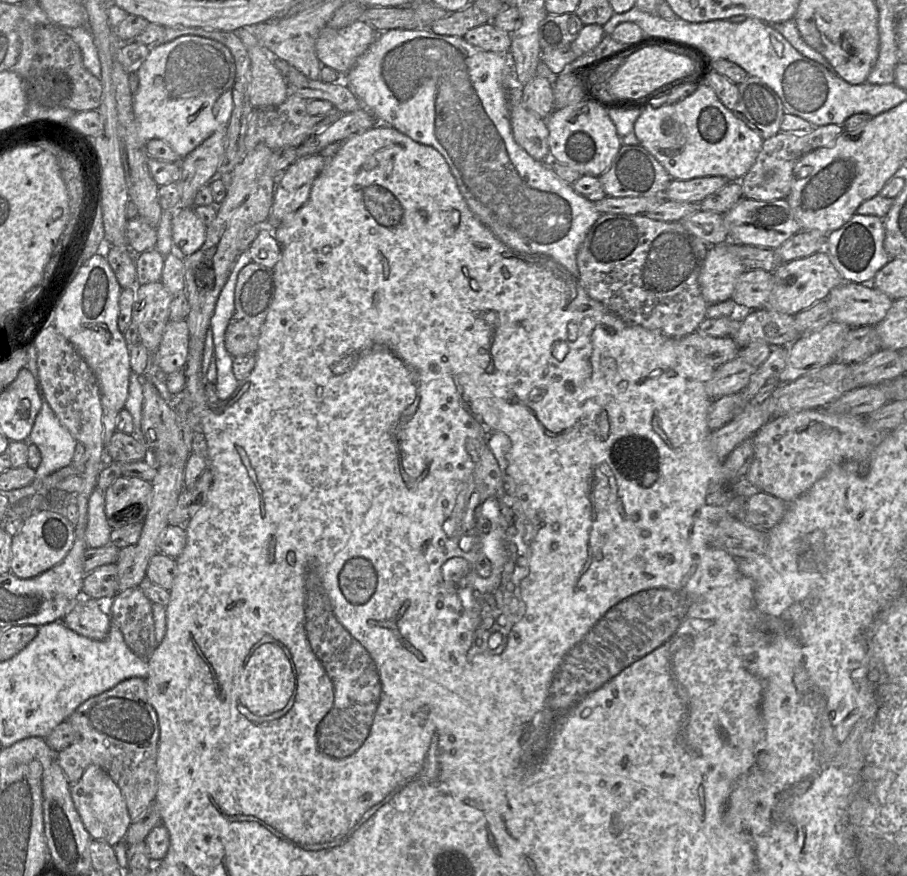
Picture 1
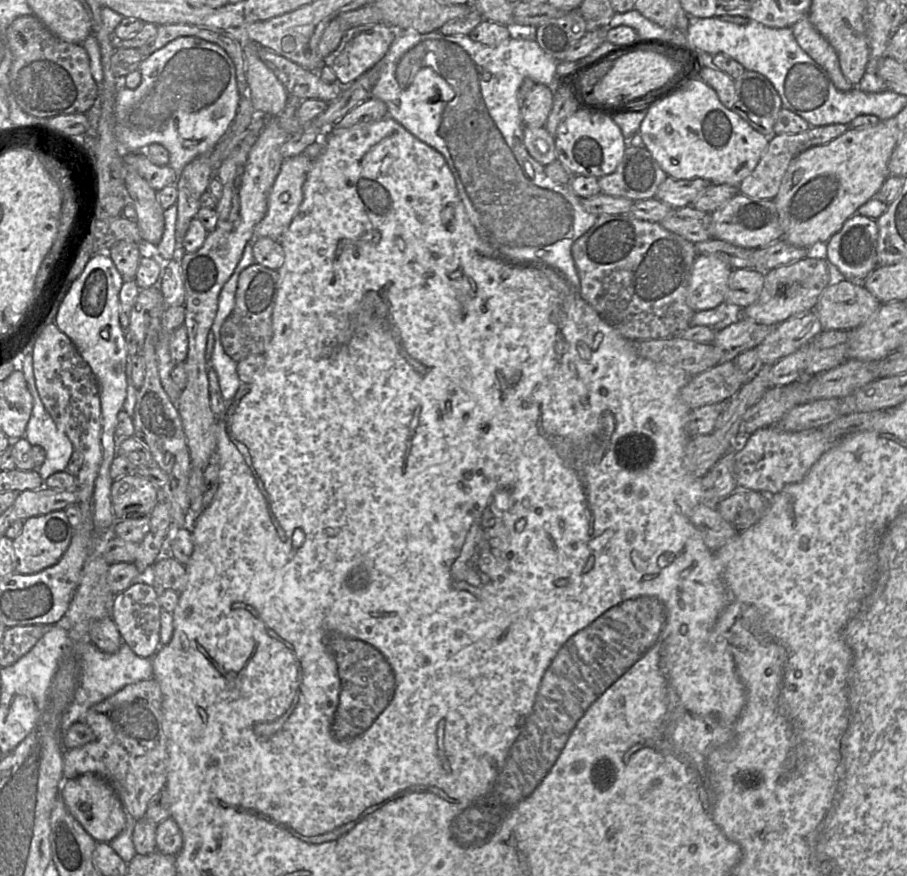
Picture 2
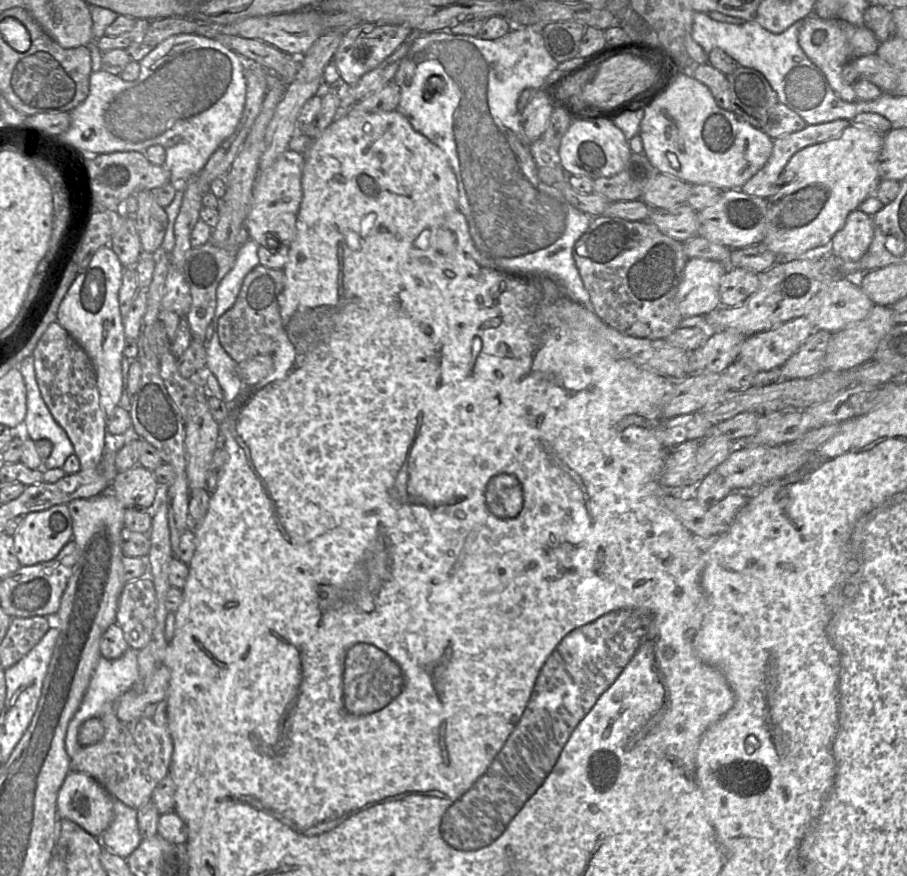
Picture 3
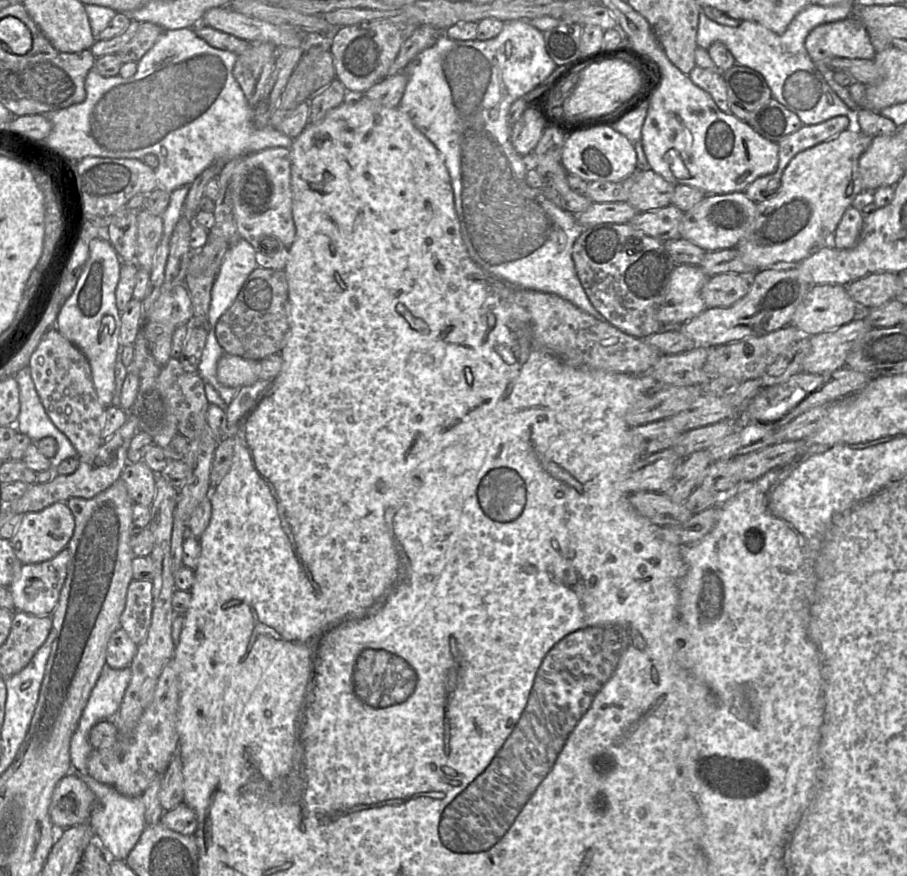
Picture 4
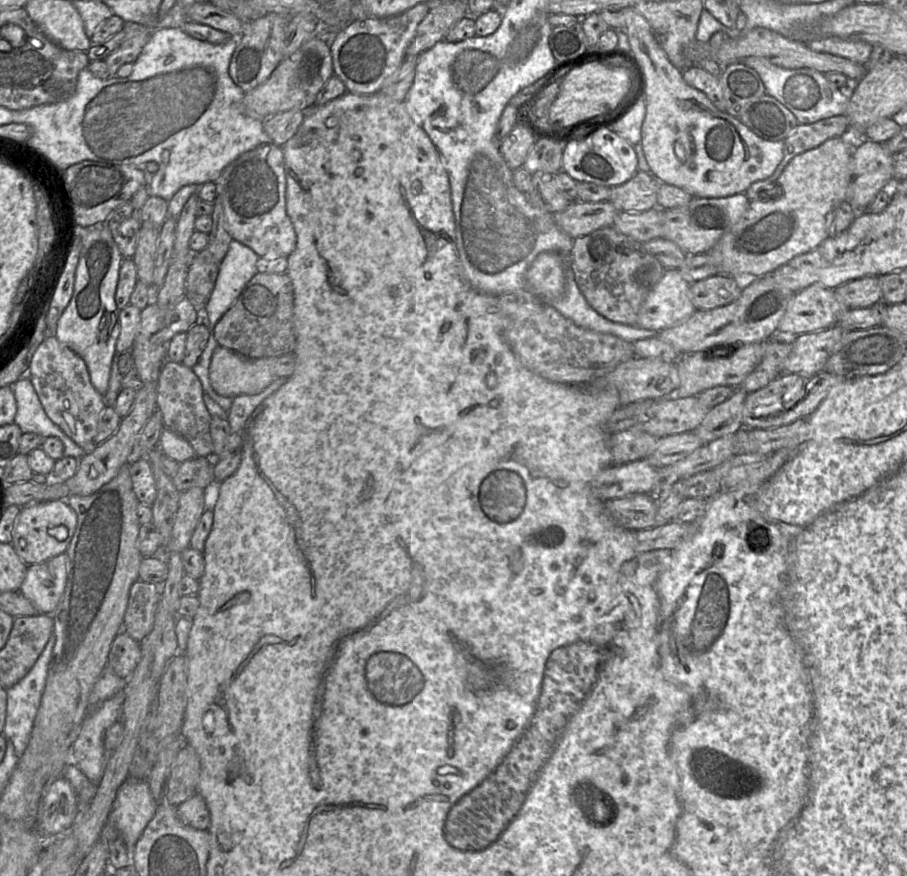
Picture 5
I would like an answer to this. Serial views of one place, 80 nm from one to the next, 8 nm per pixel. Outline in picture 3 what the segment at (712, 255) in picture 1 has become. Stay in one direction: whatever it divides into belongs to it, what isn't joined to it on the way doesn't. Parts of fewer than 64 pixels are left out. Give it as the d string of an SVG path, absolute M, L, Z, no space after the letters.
M688 260L677 292L677 307L683 318L706 315L721 306L719 287L726 273L727 269L720 262Z

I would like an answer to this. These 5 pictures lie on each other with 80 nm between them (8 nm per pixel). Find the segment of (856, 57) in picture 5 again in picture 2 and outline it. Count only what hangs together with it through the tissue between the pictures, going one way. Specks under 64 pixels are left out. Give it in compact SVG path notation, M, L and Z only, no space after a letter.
M805 17L799 20L791 29L800 48L826 70L834 86L840 91L849 91L853 85L843 76L835 49L809 19Z

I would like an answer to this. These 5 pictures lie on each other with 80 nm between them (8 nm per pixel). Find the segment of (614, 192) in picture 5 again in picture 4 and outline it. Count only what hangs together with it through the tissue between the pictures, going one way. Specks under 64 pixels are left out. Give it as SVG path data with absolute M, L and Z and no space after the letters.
M639 168L632 174L634 183L627 202L637 212L646 212L672 205L675 185L650 168Z

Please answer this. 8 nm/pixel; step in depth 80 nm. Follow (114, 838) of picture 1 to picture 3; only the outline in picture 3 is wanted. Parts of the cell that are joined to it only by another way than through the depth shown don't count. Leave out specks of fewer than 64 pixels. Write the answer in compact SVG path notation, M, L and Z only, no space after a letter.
M71 770L65 778L57 797L59 820L71 820L96 838L100 838L114 817L114 797L94 778Z

